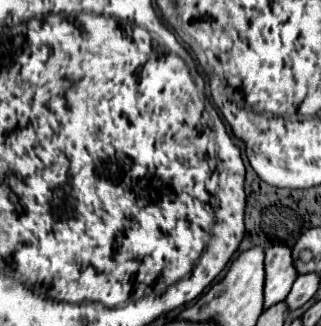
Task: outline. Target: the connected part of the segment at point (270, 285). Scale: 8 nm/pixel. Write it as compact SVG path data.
M276 244L266 250L264 268L266 268L264 274L264 310L266 310L288 296L298 274L294 268L292 250L282 244Z

